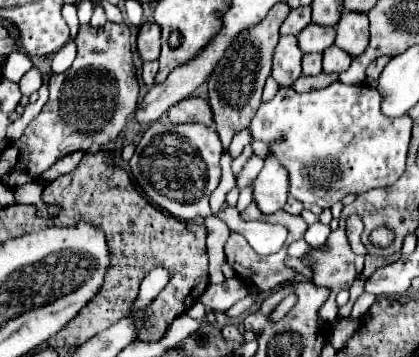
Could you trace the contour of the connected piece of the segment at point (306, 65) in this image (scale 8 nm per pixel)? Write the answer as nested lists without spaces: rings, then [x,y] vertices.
[[[304,54],[302,74],[320,74],[320,72],[322,72],[322,54]]]

